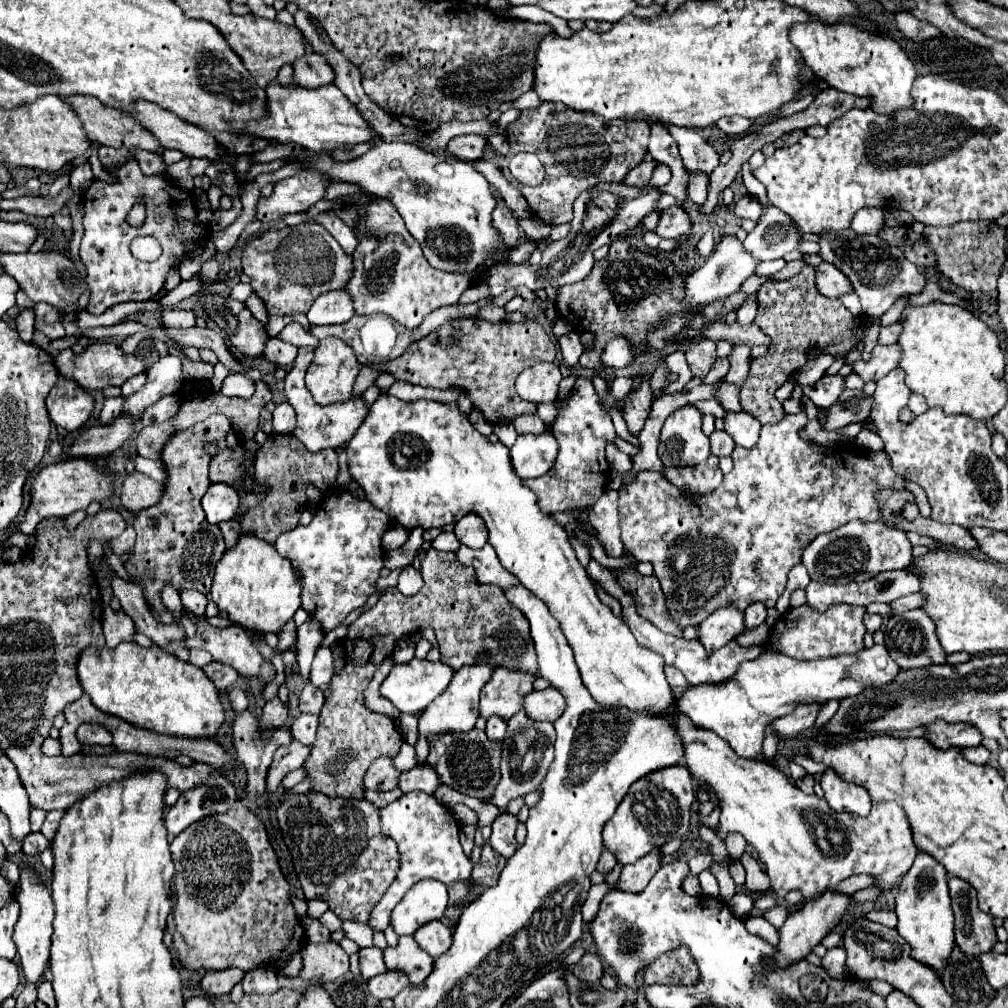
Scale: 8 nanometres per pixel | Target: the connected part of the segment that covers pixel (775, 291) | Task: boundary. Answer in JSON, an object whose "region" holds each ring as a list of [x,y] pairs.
{"region":[[[804,266],[800,274],[788,280],[764,282],[758,300],[760,308],[754,322],[772,340],[772,344],[768,344],[768,352],[764,356],[750,360],[750,370],[742,386],[740,398],[746,406],[746,412],[756,416],[762,424],[774,424],[784,416],[784,410],[774,396],[776,388],[806,364],[808,352],[812,348],[818,354],[824,352],[834,356],[836,360],[844,358],[852,348],[858,348],[864,338],[864,322],[862,318],[856,320],[854,314],[846,310],[840,300],[820,296],[820,292],[816,290],[812,266]]]}

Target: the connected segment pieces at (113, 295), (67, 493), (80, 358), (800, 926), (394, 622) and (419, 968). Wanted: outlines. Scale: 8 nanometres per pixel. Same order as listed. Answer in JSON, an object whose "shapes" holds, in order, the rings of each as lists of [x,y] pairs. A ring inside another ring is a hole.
{"shapes":[[[[128,162],[116,172],[118,184],[106,184],[94,180],[84,194],[84,238],[80,246],[80,262],[86,266],[88,286],[90,286],[90,314],[102,314],[108,308],[132,302],[148,300],[156,294],[168,270],[176,268],[186,258],[188,242],[206,240],[208,226],[198,220],[198,210],[188,192],[176,188],[166,176],[144,176],[138,162]],[[142,202],[146,206],[146,222],[142,228],[132,228],[126,224],[126,214],[134,204]],[[136,236],[154,236],[162,244],[162,256],[156,262],[140,262],[130,252],[130,242]]],[[[72,458],[72,460],[60,460],[56,464],[50,464],[34,476],[34,482],[30,488],[32,502],[20,524],[20,532],[32,534],[42,518],[46,518],[46,516],[66,518],[68,514],[72,514],[76,510],[88,508],[88,504],[94,500],[104,502],[106,498],[112,496],[112,492],[114,492],[114,476],[108,472],[98,472],[98,468],[92,460]]],[[[94,342],[90,344],[82,354],[78,354],[76,358],[72,356],[72,348],[60,350],[54,358],[56,368],[60,374],[68,376],[68,380],[74,380],[80,388],[84,390],[102,390],[106,386],[122,386],[128,378],[144,372],[144,360],[138,358],[136,354],[124,356],[120,350],[118,342]]],[[[824,892],[820,898],[810,900],[808,904],[802,904],[796,912],[792,912],[788,916],[788,920],[784,922],[784,926],[780,928],[780,944],[776,946],[778,952],[774,956],[776,966],[786,968],[796,960],[804,960],[806,954],[812,952],[812,946],[820,944],[820,940],[838,926],[838,922],[842,920],[842,914],[848,910],[852,898],[844,896],[842,892]]],[[[430,548],[422,562],[424,586],[414,596],[404,596],[398,588],[388,588],[374,608],[364,612],[350,624],[348,636],[342,640],[346,648],[346,666],[332,676],[326,702],[320,712],[320,726],[312,752],[304,762],[308,778],[312,778],[312,792],[324,792],[338,798],[364,798],[362,778],[368,766],[380,758],[394,758],[402,746],[402,734],[396,722],[384,714],[374,714],[364,706],[364,690],[374,676],[378,664],[394,650],[404,634],[414,634],[420,628],[434,628],[442,660],[454,670],[472,664],[480,652],[488,652],[494,668],[512,668],[536,672],[536,652],[530,638],[530,624],[524,614],[512,606],[504,592],[496,586],[484,586],[476,580],[470,566],[462,566],[454,552],[440,552]]],[[[400,936],[398,946],[384,950],[384,962],[388,970],[404,972],[412,986],[418,986],[432,972],[432,956],[424,952],[412,936]]]]}

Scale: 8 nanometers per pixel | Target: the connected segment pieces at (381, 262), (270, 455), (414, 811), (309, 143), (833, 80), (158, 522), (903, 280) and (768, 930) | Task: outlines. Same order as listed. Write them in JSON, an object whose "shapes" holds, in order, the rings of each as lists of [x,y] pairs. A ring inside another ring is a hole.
{"shapes":[[[[374,198],[372,202],[364,204],[362,214],[364,216],[360,220],[358,232],[378,234],[384,240],[376,242],[374,238],[362,236],[354,252],[354,272],[352,278],[346,282],[344,290],[352,296],[356,314],[366,316],[384,312],[400,322],[404,328],[414,330],[436,308],[446,304],[458,304],[460,294],[480,280],[484,268],[480,268],[476,274],[450,274],[432,268],[426,262],[420,244],[408,234],[408,230],[404,228],[404,220],[388,200]]],[[[270,434],[266,444],[256,452],[254,462],[254,492],[258,494],[262,488],[270,488],[268,498],[262,500],[258,506],[250,508],[248,514],[244,514],[240,522],[242,534],[262,536],[262,540],[274,544],[282,532],[288,532],[298,526],[300,514],[306,510],[304,490],[310,484],[316,488],[330,488],[336,484],[336,476],[338,456],[332,448],[312,454],[292,434]]],[[[408,792],[402,794],[392,804],[384,806],[380,810],[380,828],[384,836],[390,836],[400,854],[400,870],[388,892],[382,896],[382,900],[376,904],[376,908],[370,914],[370,928],[374,932],[384,932],[390,926],[390,914],[394,906],[402,900],[402,896],[420,880],[432,878],[442,884],[454,884],[464,882],[472,878],[473,864],[460,846],[458,840],[458,822],[452,816],[450,808],[440,804],[434,796],[426,792]]],[[[276,80],[268,84],[268,116],[260,122],[248,122],[246,134],[266,140],[278,140],[280,144],[298,144],[306,150],[344,150],[360,142],[372,142],[380,134],[362,118],[358,108],[334,86],[322,86],[316,90],[302,86],[280,86]]],[[[806,22],[792,26],[790,40],[802,52],[806,64],[814,68],[816,76],[820,76],[820,80],[840,92],[872,98],[870,108],[876,114],[890,116],[912,106],[910,88],[918,72],[900,44],[892,38],[872,36],[870,32],[856,30],[848,24],[828,26],[822,22]]],[[[210,416],[208,420],[194,424],[188,430],[174,432],[162,450],[162,462],[166,468],[164,496],[152,508],[146,508],[134,518],[138,540],[134,544],[134,554],[126,570],[134,576],[134,582],[144,586],[144,596],[152,604],[156,620],[162,624],[172,624],[172,612],[162,604],[162,588],[172,584],[178,592],[198,590],[202,594],[210,592],[214,568],[224,554],[224,538],[216,524],[208,524],[200,500],[210,488],[208,466],[214,454],[206,452],[206,444],[214,442],[218,452],[226,448],[226,434],[230,432],[230,422],[226,416]],[[148,572],[156,580],[148,582]]],[[[852,228],[840,232],[820,232],[818,244],[818,256],[826,262],[832,262],[842,274],[846,274],[854,292],[862,300],[862,312],[868,316],[880,318],[898,296],[920,294],[928,282],[924,272],[908,262],[896,246],[890,246],[886,240],[874,234],[856,234]]],[[[748,918],[746,928],[748,928],[748,932],[758,934],[768,944],[772,944],[772,946],[778,944],[778,930],[768,920],[764,920],[764,918]]]]}

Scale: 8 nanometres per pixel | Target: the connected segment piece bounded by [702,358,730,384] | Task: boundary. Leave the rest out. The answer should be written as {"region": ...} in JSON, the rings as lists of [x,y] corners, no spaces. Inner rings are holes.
{"region":[[[724,358],[724,360],[716,360],[714,366],[712,366],[712,370],[702,378],[702,384],[716,384],[718,380],[722,380],[722,378],[726,376],[728,368],[730,368],[728,358]]]}

